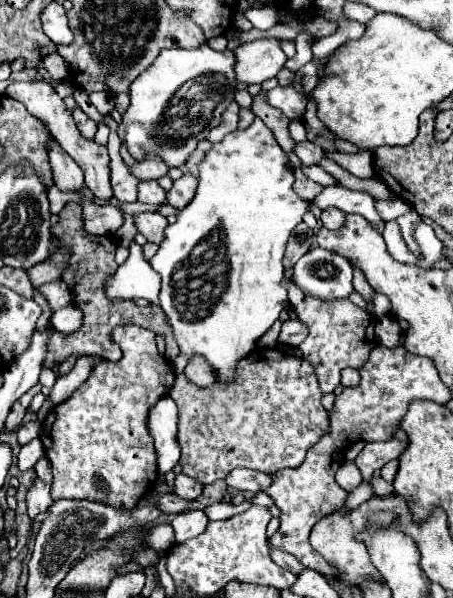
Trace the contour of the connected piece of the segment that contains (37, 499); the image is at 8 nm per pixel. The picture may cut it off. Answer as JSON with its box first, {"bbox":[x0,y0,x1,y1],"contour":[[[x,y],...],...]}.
{"bbox":[26,478,53,520],"contour":[[[36,478],[28,490],[26,502],[28,502],[28,516],[30,516],[30,520],[34,520],[40,512],[46,512],[53,502],[51,485],[44,484],[40,478]]]}

